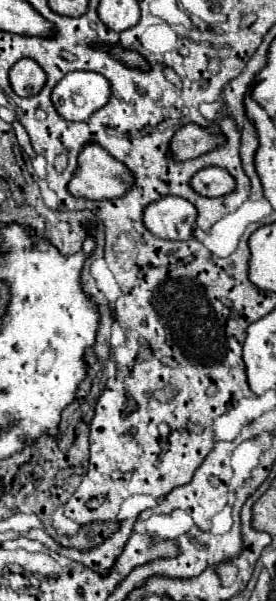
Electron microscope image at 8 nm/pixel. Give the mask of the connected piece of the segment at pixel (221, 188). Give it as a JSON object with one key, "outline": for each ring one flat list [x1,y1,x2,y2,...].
{"outline":[[211,166,199,170,193,176,191,186,201,196,225,196,235,190,235,178,225,168]]}

